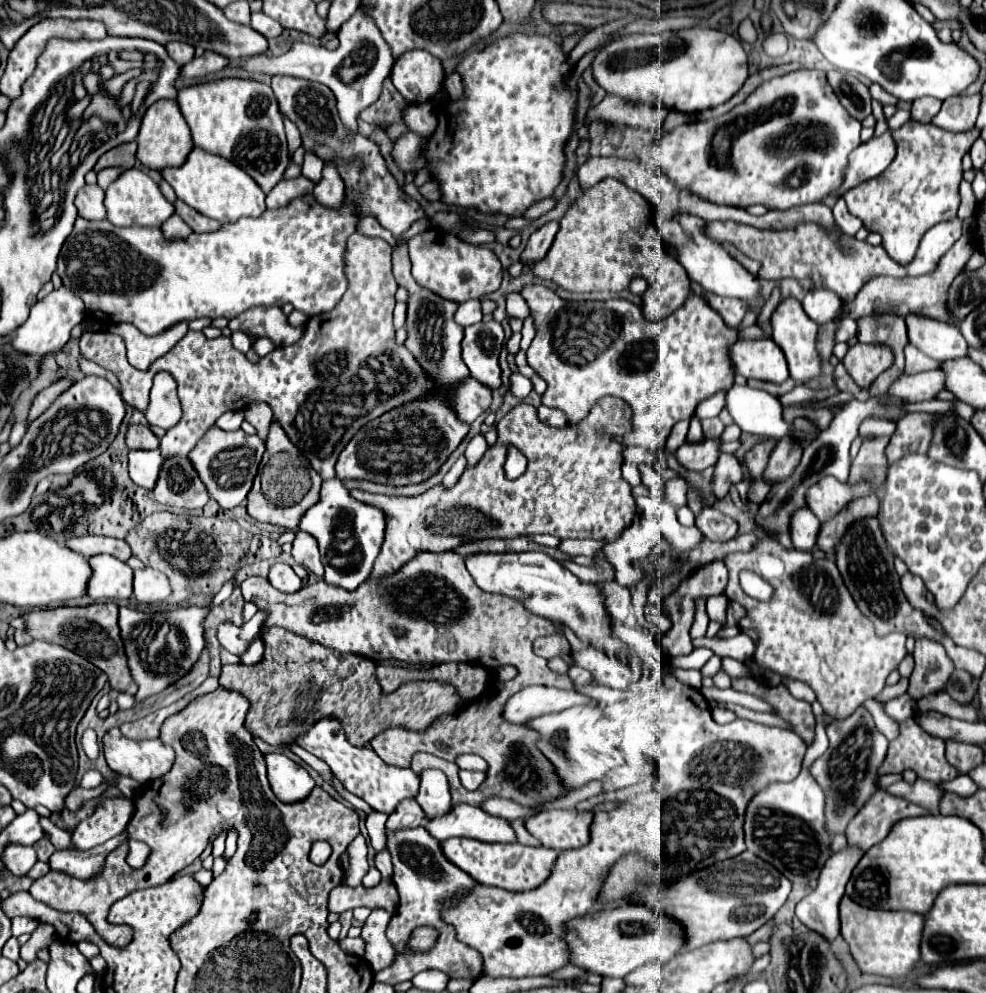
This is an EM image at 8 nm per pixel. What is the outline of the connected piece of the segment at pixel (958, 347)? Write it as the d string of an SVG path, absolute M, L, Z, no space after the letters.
M907 315L905 321L911 345L919 347L925 355L937 361L967 357L967 341L955 325L921 315Z

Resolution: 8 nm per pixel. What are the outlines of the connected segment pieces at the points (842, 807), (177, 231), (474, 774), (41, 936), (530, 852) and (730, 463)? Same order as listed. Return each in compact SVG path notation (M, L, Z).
M859 707L853 715L843 721L831 721L827 725L829 749L811 765L811 775L825 793L825 815L827 833L839 835L847 823L859 813L859 807L877 791L877 769L887 755L887 739L877 731L871 713Z
M175 213L171 215L163 225L161 225L161 231L165 235L165 239L171 239L171 241L177 241L177 239L187 239L191 235L191 229L187 227L187 223Z
M461 771L461 783L465 789L477 789L485 781L483 771Z
M39 923L39 927L33 931L31 939L25 945L21 945L21 959L25 959L27 963L35 961L35 953L43 947L49 947L55 937L57 937L55 929L49 923Z
M465 837L447 839L441 843L441 847L443 855L461 871L465 871L471 879L481 885L501 887L505 891L527 891L539 887L549 877L551 867L557 859L557 851L547 847L527 847L521 843L483 843Z
M733 453L719 455L719 463L715 465L715 473L711 477L715 499L723 499L729 493L731 485L739 483L741 477L743 477L743 471L741 471L739 459Z

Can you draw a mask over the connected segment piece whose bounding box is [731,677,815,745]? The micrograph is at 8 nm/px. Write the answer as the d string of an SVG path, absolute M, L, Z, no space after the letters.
M735 677L731 679L731 687L741 693L751 693L763 701L767 701L775 715L785 719L789 725L793 725L793 731L801 735L805 745L811 745L815 739L815 717L811 711L811 705L805 701L795 699L787 687L767 687L765 683L753 679L753 677Z

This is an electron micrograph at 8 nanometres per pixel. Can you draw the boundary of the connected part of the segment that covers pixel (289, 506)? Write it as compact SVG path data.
M273 423L269 427L265 445L267 445L267 451L263 455L261 469L259 469L253 489L249 493L247 513L255 521L261 521L261 523L273 523L273 525L281 525L285 529L297 529L299 519L305 515L305 511L319 501L319 491L321 491L323 481L311 469L307 459L301 457L297 447L287 439L285 431L277 423Z

